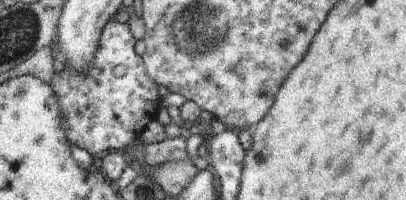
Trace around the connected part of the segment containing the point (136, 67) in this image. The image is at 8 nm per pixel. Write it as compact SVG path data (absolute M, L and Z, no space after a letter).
M114 18L110 19L98 40L98 50L94 54L92 66L84 72L78 72L78 70L72 70L66 63L62 70L54 72L54 78L50 84L58 101L62 126L68 142L84 148L97 160L109 151L123 152L127 146L136 145L144 128L156 119L158 110L161 108L158 85L146 74L143 57L134 51L135 44L136 40L130 33L127 23L121 23Z

